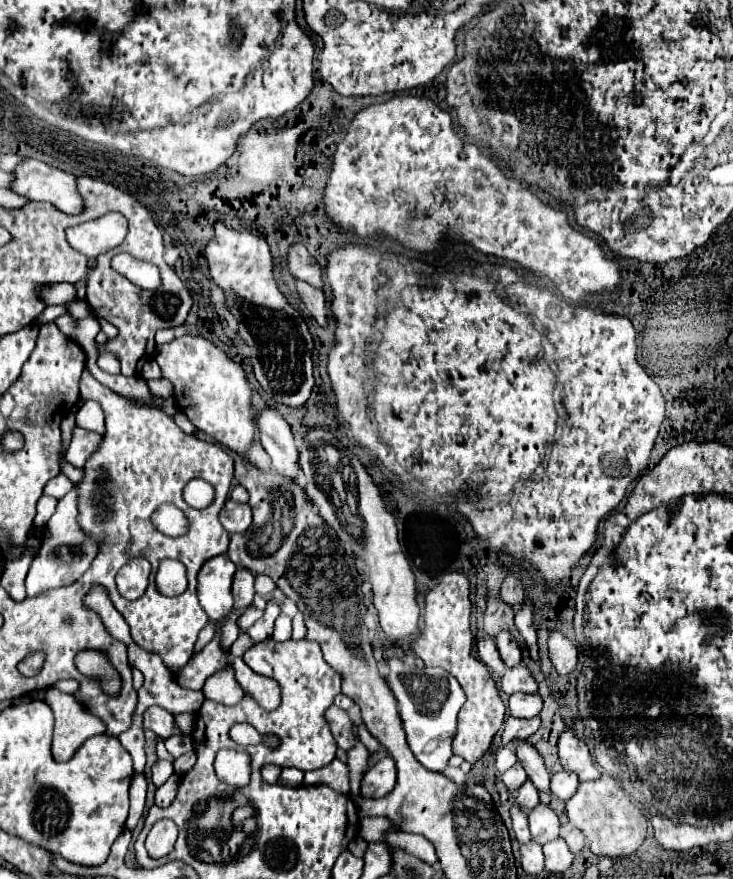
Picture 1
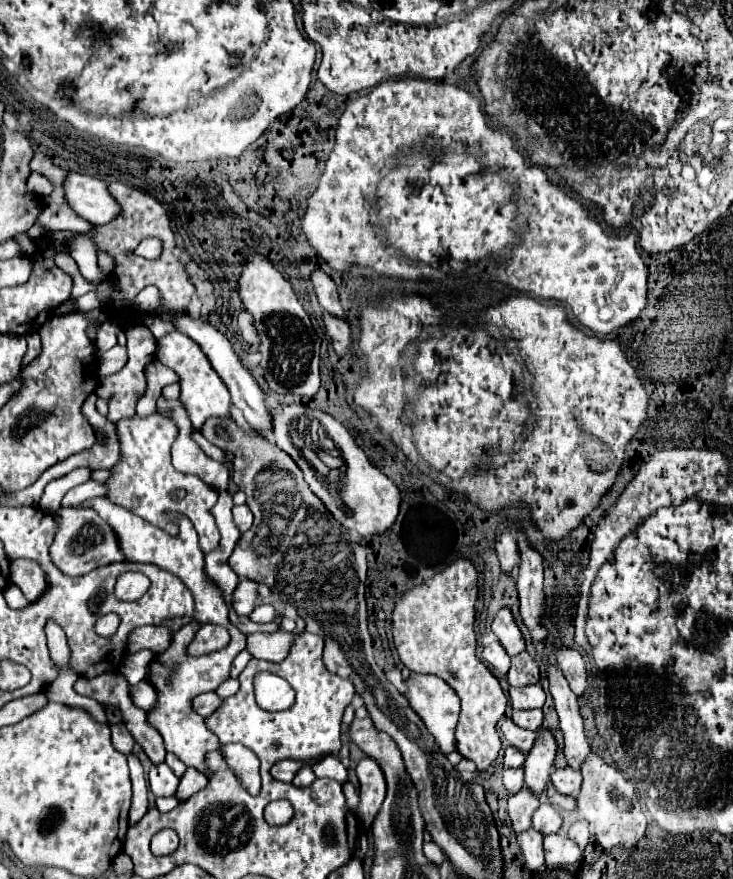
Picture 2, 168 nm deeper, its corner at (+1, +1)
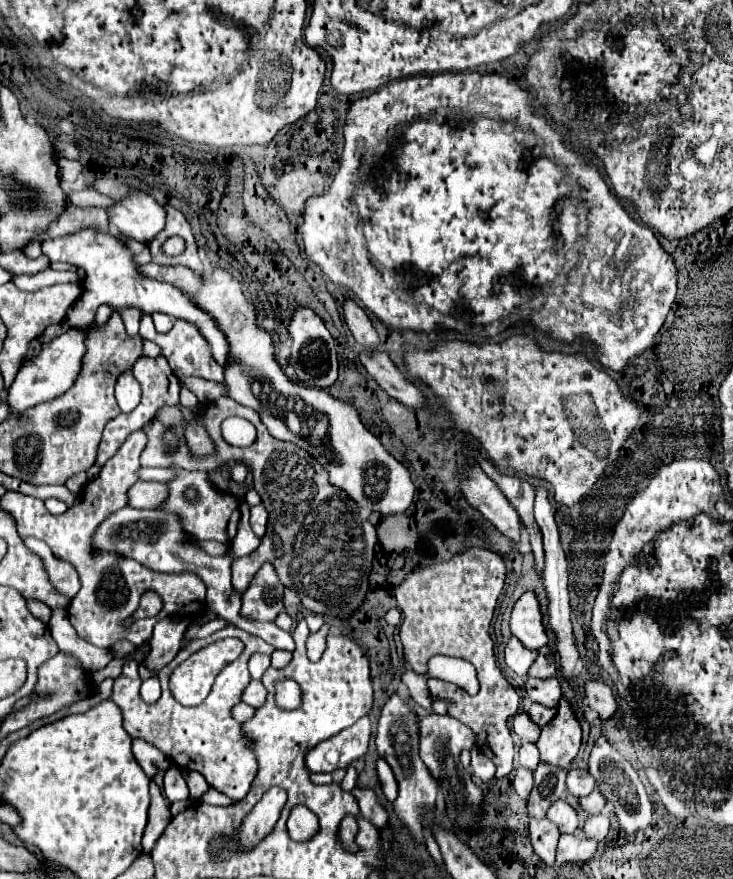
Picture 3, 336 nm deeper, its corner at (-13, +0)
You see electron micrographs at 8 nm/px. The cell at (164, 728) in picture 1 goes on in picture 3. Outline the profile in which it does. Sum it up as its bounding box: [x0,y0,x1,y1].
[140,676,160,704]

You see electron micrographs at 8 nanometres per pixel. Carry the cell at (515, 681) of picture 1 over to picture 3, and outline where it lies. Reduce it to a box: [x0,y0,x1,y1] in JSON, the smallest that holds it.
[530,646,556,678]

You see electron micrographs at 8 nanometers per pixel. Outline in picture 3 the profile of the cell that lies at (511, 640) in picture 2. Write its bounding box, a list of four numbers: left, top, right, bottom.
[510,592,548,648]

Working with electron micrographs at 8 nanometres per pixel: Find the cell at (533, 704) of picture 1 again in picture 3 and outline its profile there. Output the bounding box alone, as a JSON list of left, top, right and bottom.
[526,676,562,708]

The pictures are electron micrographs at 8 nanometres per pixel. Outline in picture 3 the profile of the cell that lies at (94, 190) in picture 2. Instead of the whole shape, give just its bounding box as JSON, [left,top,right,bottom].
[110,192,166,242]

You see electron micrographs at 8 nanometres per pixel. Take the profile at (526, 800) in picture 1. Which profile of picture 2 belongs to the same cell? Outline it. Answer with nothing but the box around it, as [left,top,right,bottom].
[524,731,556,795]

